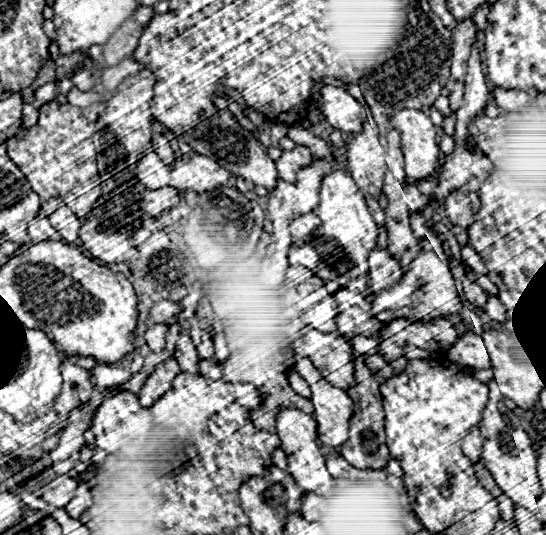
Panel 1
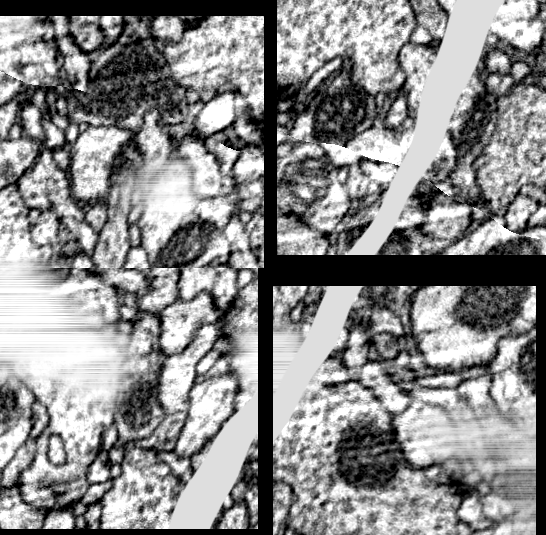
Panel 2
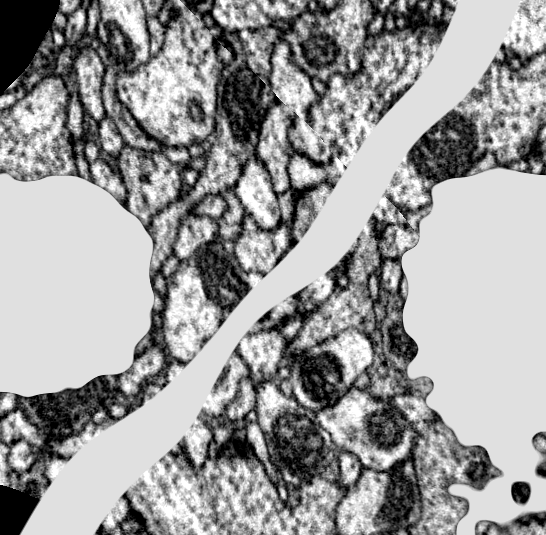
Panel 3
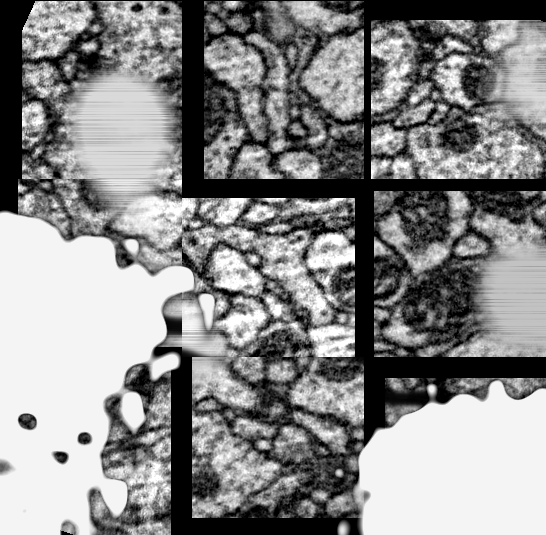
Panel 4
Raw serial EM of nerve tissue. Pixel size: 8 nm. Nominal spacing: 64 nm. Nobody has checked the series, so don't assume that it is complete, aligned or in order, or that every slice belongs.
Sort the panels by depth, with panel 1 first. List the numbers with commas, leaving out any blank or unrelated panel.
1, 2, 3, 4

